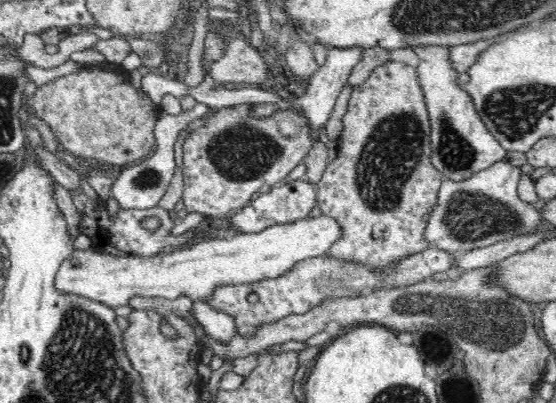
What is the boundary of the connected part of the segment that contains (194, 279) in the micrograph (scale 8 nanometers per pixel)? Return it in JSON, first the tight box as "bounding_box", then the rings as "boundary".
{"bounding_box":[55,215,341,307],"boundary":[[[321,215],[317,221],[301,219],[297,223],[273,223],[265,227],[261,235],[245,235],[245,237],[227,237],[227,239],[211,239],[199,241],[189,251],[173,251],[157,257],[115,257],[109,253],[71,253],[67,257],[57,275],[55,289],[61,293],[81,295],[93,301],[99,301],[107,307],[131,307],[131,299],[189,299],[203,303],[203,307],[211,307],[209,299],[215,289],[221,287],[243,287],[259,281],[269,281],[273,275],[281,275],[289,263],[297,259],[315,259],[329,251],[341,239],[341,225],[327,215]]]}

